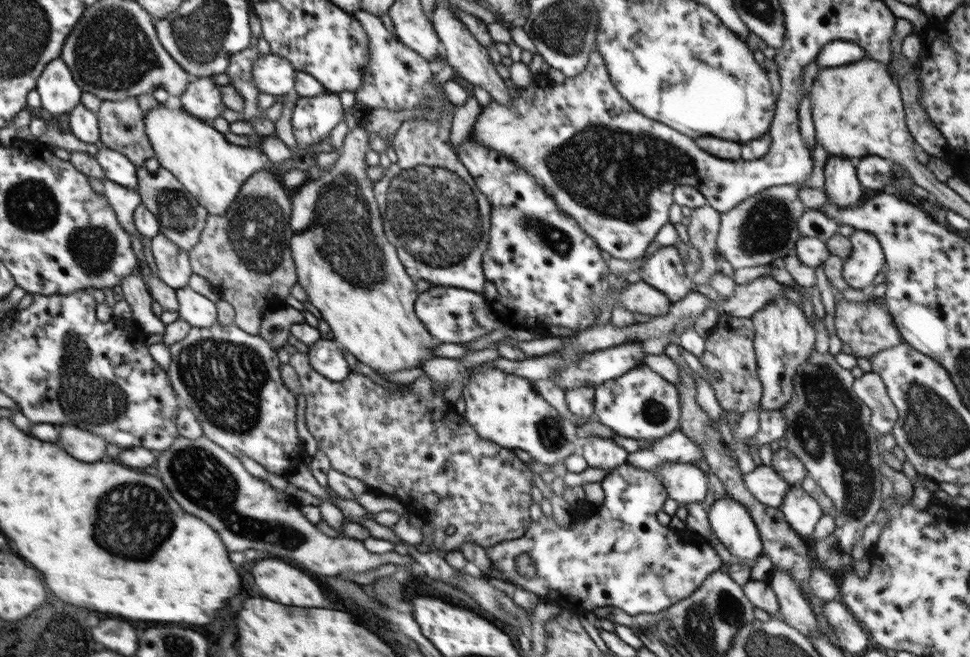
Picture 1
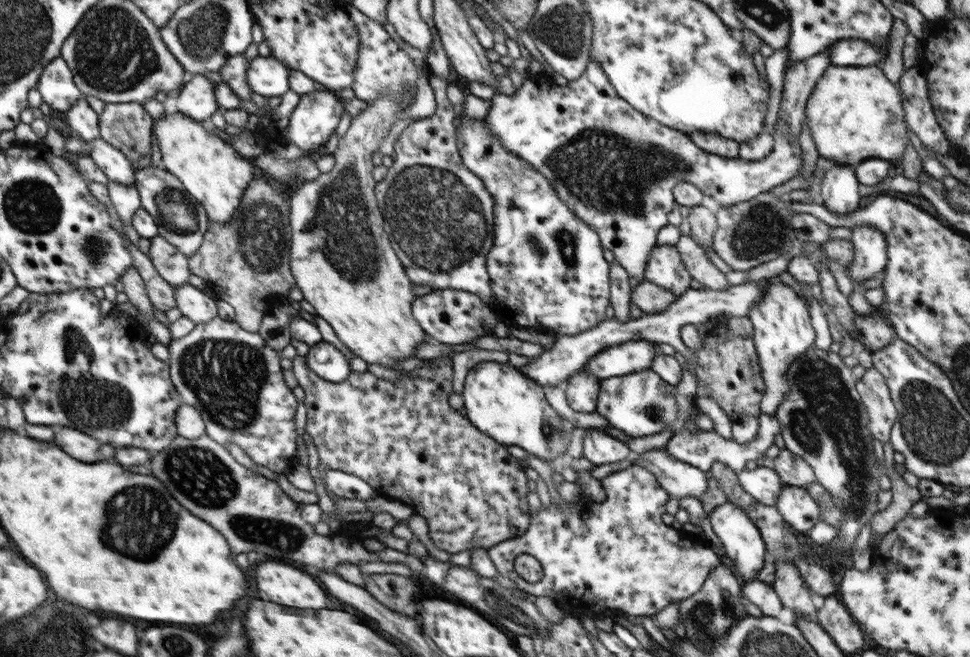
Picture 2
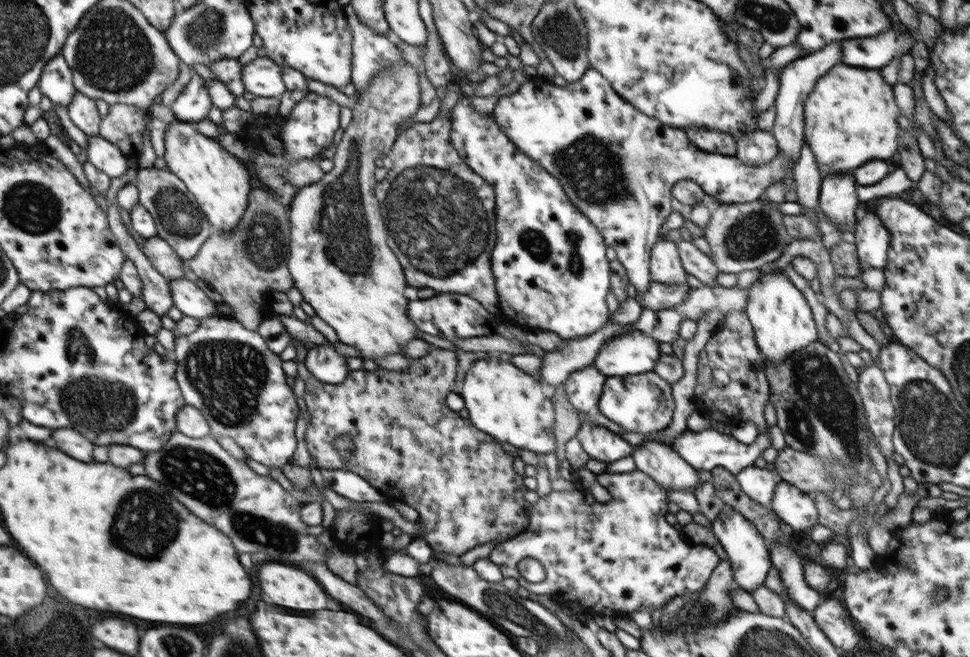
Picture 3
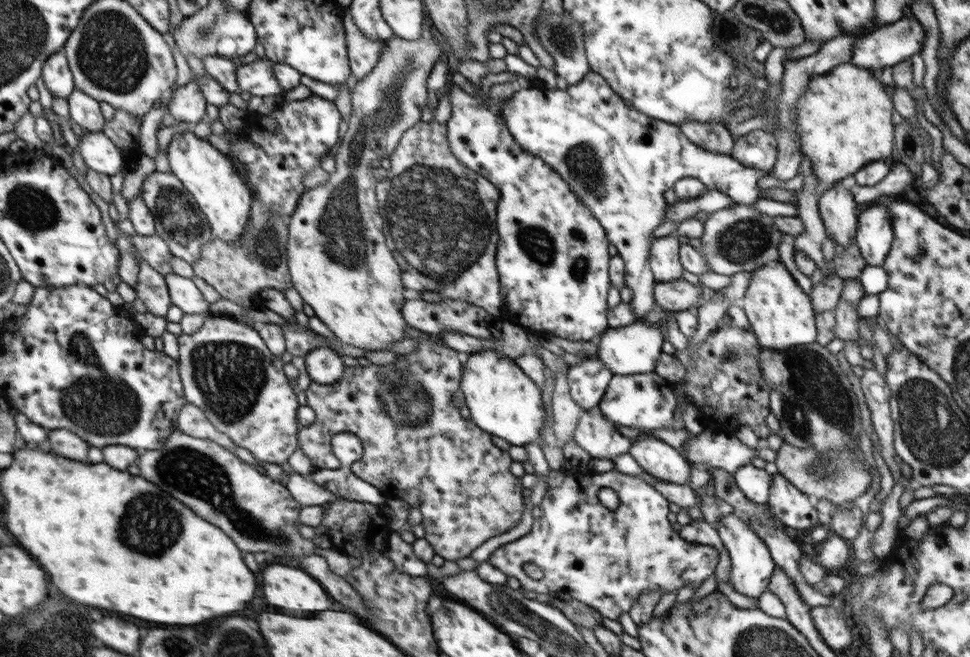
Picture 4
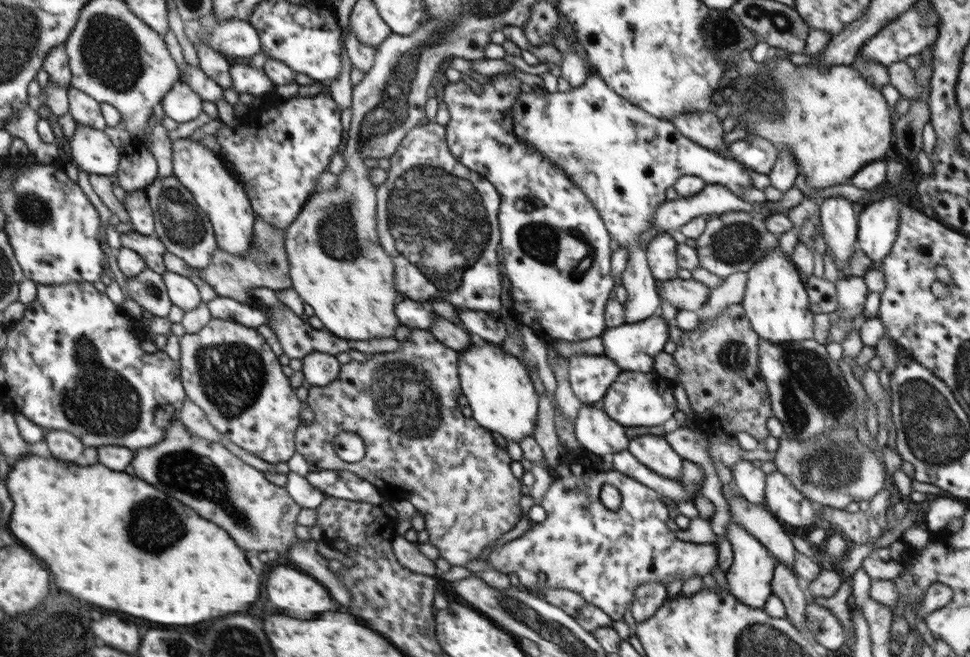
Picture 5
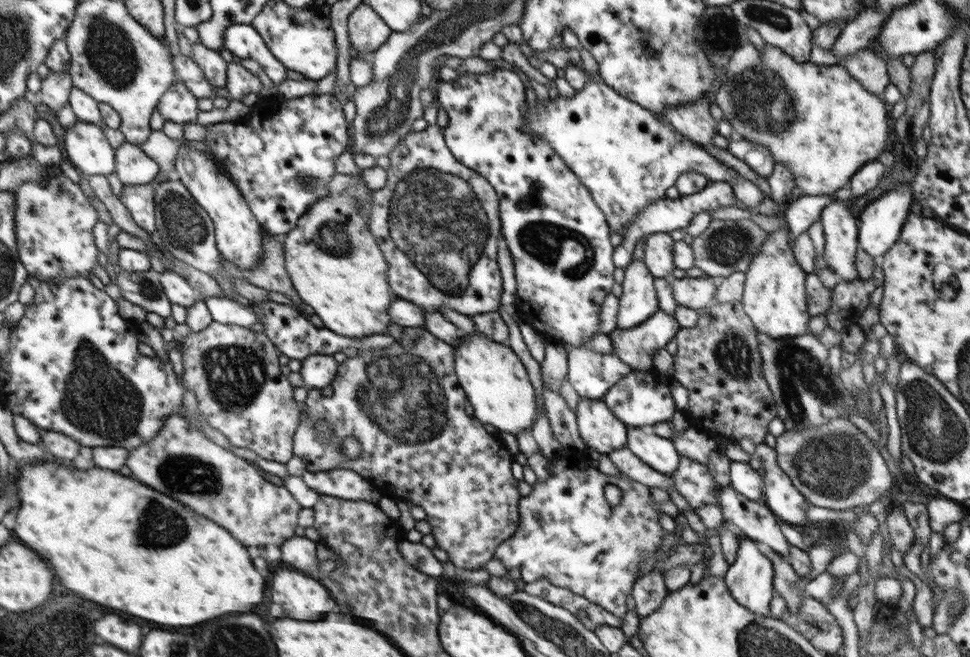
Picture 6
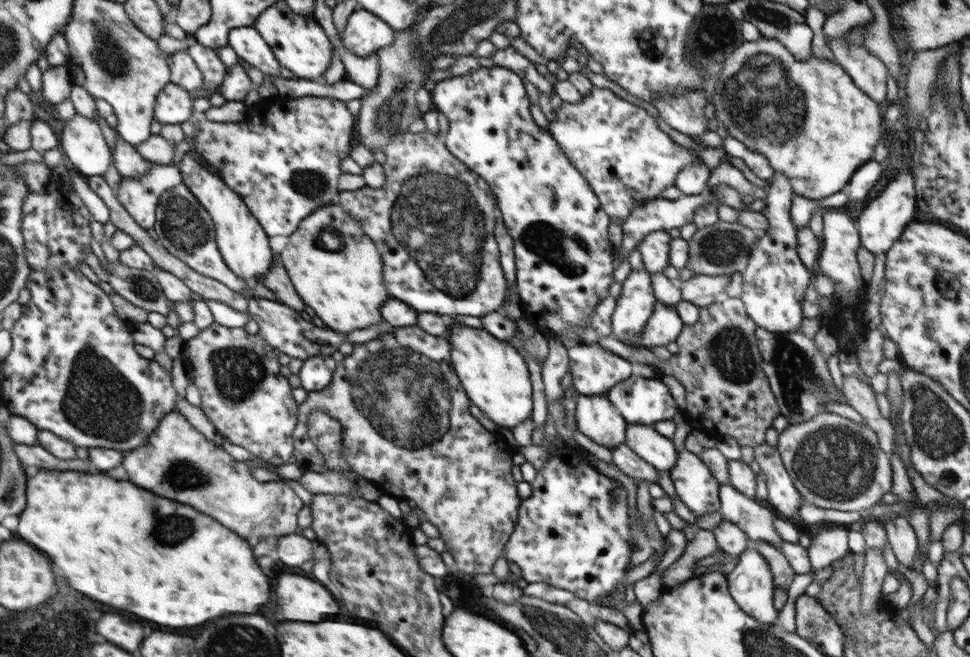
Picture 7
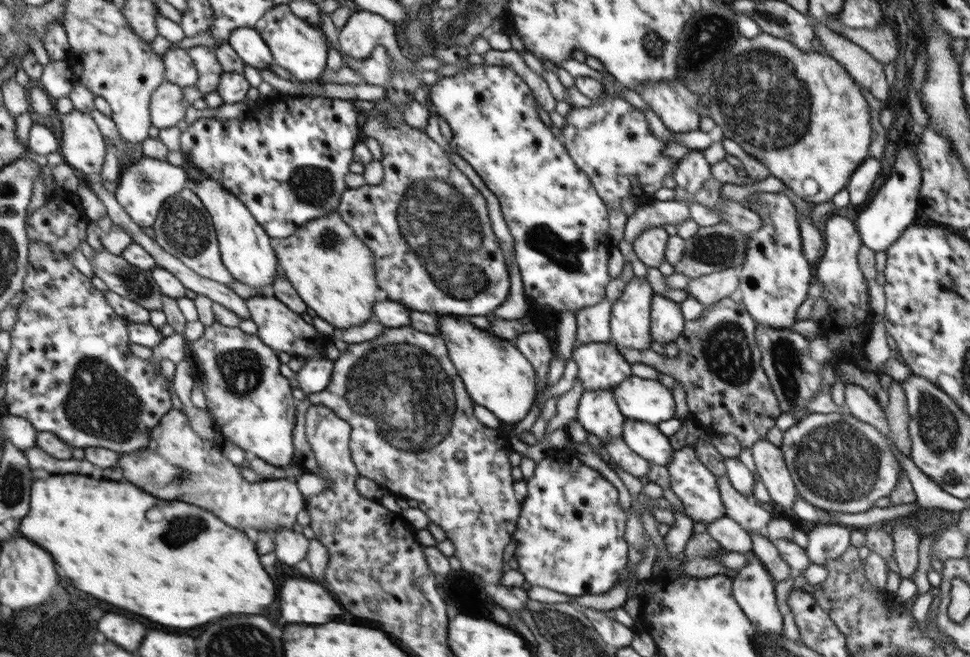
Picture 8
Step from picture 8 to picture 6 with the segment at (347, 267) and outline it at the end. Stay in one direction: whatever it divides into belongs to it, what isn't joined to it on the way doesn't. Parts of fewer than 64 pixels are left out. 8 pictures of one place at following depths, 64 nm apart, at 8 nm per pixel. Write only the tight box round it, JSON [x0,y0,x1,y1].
[283,172,397,338]

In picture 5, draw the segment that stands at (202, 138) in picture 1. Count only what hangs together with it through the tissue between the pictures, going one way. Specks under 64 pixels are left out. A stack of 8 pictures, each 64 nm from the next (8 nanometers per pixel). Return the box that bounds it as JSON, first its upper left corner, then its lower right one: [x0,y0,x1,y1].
[173,140,256,254]

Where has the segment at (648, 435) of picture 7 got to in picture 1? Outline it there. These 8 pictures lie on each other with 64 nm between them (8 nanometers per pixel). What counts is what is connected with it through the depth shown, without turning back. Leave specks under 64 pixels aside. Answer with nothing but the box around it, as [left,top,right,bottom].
[656,461,708,505]

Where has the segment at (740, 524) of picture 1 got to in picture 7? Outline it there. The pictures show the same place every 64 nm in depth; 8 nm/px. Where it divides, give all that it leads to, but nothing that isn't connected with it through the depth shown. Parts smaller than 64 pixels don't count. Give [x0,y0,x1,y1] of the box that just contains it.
[726,544,779,624]

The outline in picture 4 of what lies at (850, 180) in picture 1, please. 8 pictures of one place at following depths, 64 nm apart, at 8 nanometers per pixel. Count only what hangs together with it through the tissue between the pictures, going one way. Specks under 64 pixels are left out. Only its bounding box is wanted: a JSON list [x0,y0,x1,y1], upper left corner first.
[819,182,859,249]

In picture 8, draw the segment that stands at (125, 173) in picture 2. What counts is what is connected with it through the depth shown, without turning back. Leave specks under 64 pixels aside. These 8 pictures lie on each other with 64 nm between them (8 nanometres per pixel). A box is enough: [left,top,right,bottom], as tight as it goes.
[60,109,106,179]

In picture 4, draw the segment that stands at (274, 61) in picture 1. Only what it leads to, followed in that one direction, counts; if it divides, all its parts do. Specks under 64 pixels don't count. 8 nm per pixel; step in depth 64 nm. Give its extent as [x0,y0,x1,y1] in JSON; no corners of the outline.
[238,60,282,99]

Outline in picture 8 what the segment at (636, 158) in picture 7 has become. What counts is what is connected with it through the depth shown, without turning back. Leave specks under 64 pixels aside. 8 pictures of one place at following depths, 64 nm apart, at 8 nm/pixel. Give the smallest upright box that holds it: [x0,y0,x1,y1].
[560,91,679,211]

